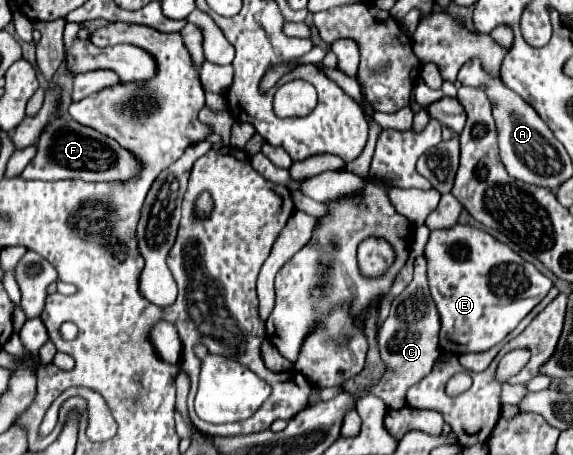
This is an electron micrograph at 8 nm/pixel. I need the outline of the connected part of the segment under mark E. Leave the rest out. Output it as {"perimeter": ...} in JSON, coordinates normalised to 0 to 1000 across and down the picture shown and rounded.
{"perimeter":[[[822,495],[752,508],[742,569],[749,635],[770,692],[766,763],[787,780],[839,776],[874,754],[965,631],[930,578]]]}

